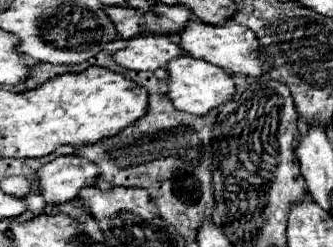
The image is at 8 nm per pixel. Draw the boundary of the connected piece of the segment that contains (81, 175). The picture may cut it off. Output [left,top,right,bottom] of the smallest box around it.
[38,157,100,205]

